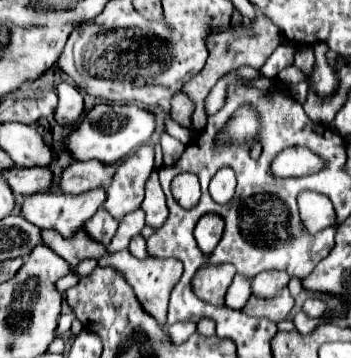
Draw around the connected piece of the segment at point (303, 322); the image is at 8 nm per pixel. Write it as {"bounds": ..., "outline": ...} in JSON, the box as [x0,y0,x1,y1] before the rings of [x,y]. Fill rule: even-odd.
{"bounds":[294,311,320,333],"outline":[[[302,311],[294,317],[294,325],[296,325],[296,329],[300,331],[300,333],[310,333],[310,331],[314,331],[314,327],[320,323],[320,319],[310,319],[310,317],[306,317]]]}

